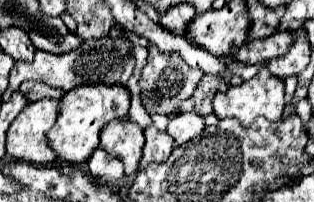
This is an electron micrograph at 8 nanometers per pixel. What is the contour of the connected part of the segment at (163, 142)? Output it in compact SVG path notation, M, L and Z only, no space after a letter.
M153 125L145 129L145 147L143 157L139 163L139 171L145 169L149 163L163 163L171 155L175 141L167 133L159 133Z

